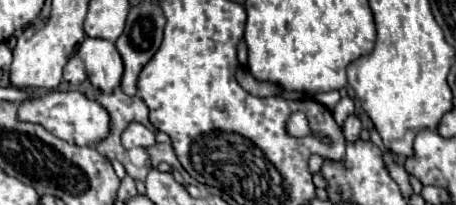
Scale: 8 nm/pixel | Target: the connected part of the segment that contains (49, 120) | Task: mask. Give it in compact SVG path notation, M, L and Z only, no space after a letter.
M47 91L41 97L21 101L17 103L17 119L37 123L73 145L93 145L105 139L109 133L109 115L105 109L79 91Z

